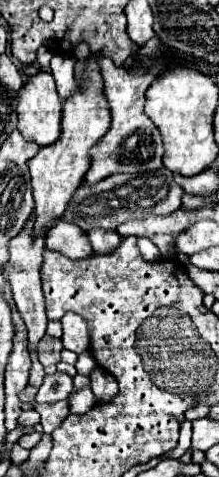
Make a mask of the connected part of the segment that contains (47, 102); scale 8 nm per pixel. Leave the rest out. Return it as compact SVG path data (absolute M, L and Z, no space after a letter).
M40 71L38 75L30 77L28 83L20 91L20 103L18 103L18 131L24 135L26 141L34 141L40 147L46 147L48 143L56 143L62 123L62 101L56 93L54 77L46 71Z

